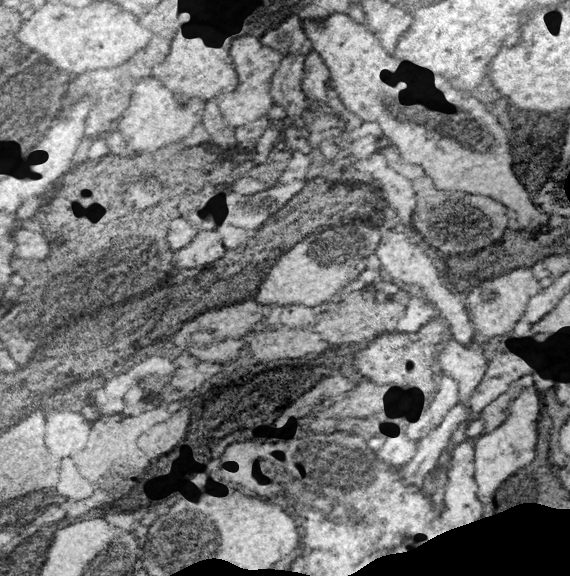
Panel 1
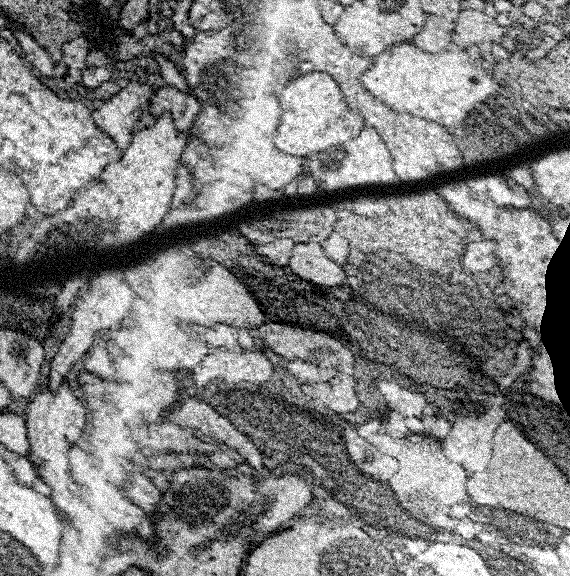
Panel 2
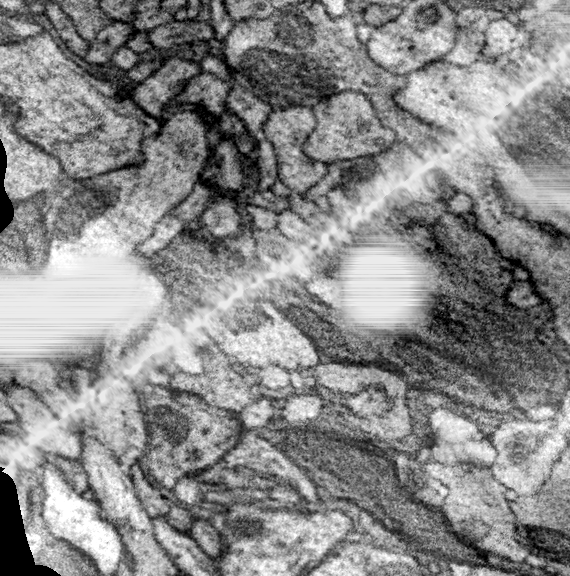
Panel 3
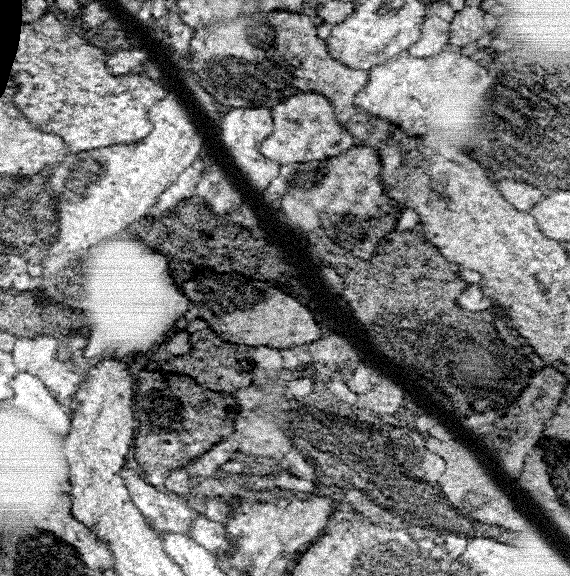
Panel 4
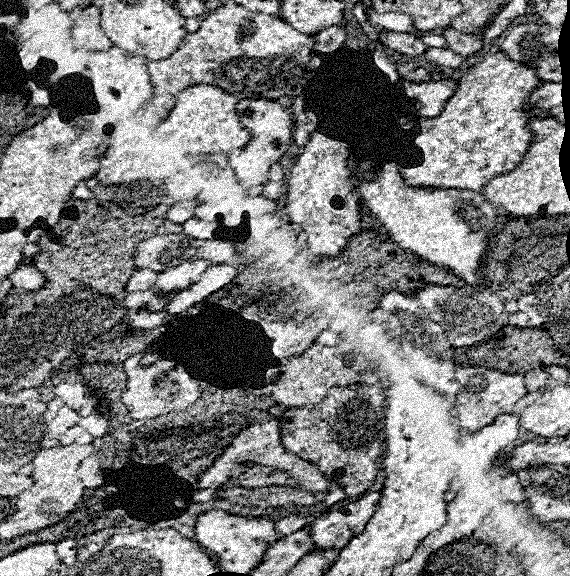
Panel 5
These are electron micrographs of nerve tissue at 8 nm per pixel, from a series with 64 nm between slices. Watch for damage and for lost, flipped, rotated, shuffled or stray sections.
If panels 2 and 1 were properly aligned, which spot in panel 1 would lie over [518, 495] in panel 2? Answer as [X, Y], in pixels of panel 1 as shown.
[18, 477]

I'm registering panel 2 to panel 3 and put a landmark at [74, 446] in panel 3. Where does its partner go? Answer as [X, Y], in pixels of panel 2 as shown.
[15, 435]

